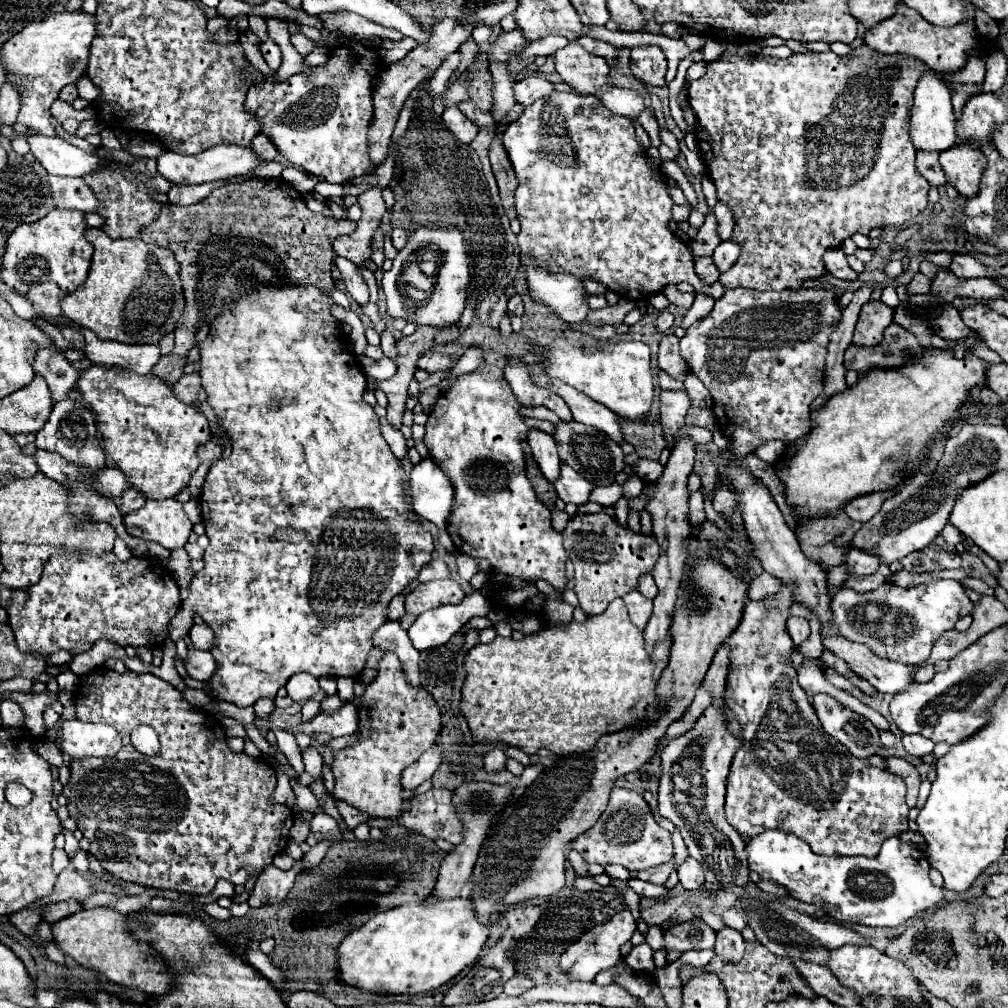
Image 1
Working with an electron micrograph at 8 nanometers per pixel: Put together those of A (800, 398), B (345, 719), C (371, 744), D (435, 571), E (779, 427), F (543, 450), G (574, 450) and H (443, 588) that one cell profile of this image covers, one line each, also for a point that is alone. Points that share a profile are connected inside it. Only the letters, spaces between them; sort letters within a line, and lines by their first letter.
A E
B
C
D
F
G
H

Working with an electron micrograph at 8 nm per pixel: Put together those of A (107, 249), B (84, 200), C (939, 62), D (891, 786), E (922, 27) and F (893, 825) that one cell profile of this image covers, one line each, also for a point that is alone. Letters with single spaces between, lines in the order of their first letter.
A
B
C E
D F

